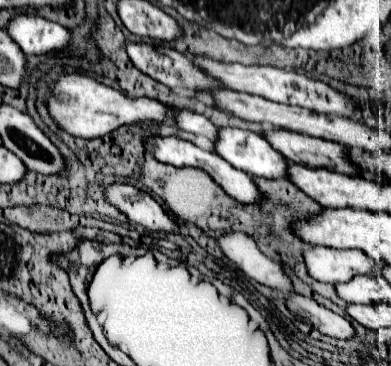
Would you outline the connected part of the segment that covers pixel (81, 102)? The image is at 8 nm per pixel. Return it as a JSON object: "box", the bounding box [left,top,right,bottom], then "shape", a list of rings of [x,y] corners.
{"box":[48,74,176,138],"shape":[[[62,74],[50,96],[48,110],[68,134],[82,136],[82,138],[106,136],[108,132],[112,132],[114,128],[120,128],[122,124],[134,124],[134,122],[144,122],[144,120],[166,124],[166,126],[176,126],[174,108],[152,98],[128,98],[126,94],[110,86],[104,86],[102,82],[92,80],[84,74]]]}

